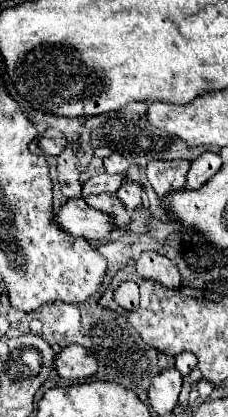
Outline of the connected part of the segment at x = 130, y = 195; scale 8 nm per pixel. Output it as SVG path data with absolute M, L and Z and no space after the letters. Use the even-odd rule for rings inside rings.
M123 183L123 187L117 191L117 197L125 205L125 209L135 209L141 203L141 185L139 183Z

